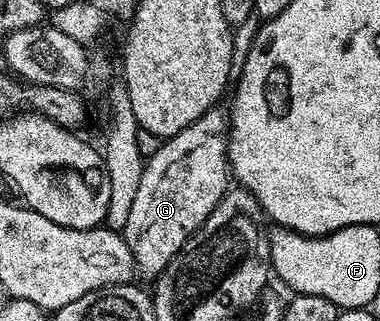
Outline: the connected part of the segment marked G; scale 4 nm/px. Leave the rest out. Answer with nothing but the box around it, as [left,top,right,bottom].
[122,104,230,280]

